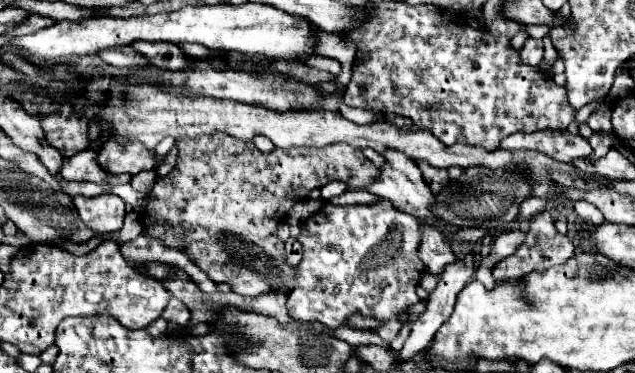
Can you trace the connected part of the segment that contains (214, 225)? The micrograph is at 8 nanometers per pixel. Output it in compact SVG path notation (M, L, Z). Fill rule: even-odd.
M211 134L211 136L197 136L197 138L177 138L177 162L173 166L173 170L165 176L165 178L159 178L147 198L147 206L145 206L145 234L149 236L155 236L155 238L161 238L167 246L173 246L173 248L179 248L183 254L187 254L213 282L225 282L231 286L233 292L241 294L241 296L257 296L257 294L263 294L263 292L271 292L271 290L279 290L279 292L289 292L291 290L291 282L293 282L293 276L295 276L295 270L289 268L285 262L283 262L283 242L277 238L277 227L280 219L275 213L282 213L284 210L284 215L289 210L289 205L291 208L298 201L306 199L309 196L311 190L315 188L321 188L325 186L327 182L331 180L341 180L341 182L349 182L351 190L363 190L365 186L369 186L371 182L375 182L377 174L379 174L379 168L367 160L361 150L355 150L351 148L349 144L331 144L331 146L325 146L325 148L275 148L273 152L265 154L259 152L255 148L253 142L241 142L241 140L235 140L235 138L229 138L229 134Z

